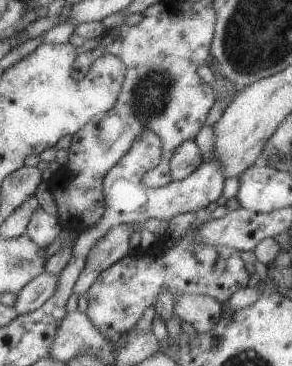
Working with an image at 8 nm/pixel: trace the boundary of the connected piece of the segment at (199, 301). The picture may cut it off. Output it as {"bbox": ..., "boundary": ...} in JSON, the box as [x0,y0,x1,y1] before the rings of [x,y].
{"bbox":[172,294,221,332],"boundary":[[[184,294],[175,299],[172,311],[180,321],[189,323],[196,332],[206,332],[219,321],[221,304],[209,296]]]}

